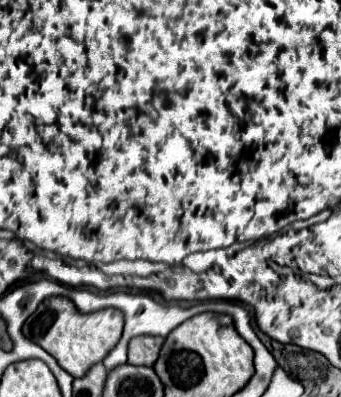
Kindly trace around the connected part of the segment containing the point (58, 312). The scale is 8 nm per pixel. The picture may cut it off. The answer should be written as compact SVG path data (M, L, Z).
M59 296L43 300L23 324L23 334L41 348L45 348L57 360L57 364L75 378L85 376L93 364L101 362L115 348L121 338L121 332L123 314L119 310L105 308L93 314L81 314L69 298Z

